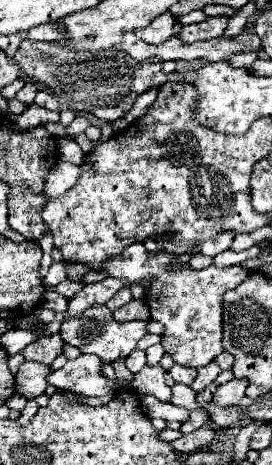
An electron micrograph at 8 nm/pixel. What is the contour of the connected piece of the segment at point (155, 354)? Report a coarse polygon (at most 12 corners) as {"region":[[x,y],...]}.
{"region":[[161,342],[146,350],[146,364],[159,364],[164,353]]}

